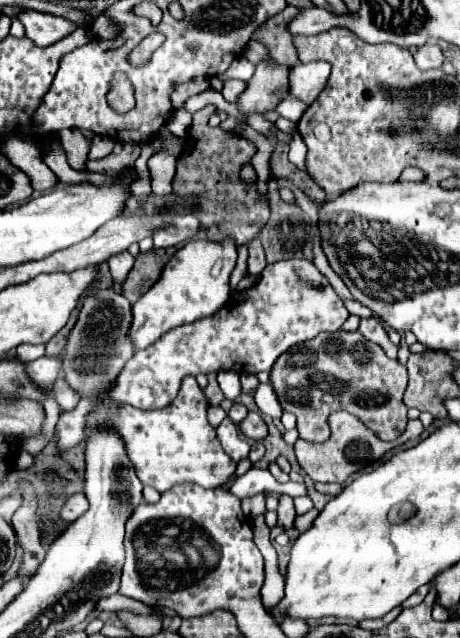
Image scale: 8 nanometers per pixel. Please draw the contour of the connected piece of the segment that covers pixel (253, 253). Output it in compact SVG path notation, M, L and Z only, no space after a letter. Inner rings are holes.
M256 237L248 243L248 273L250 275L262 273L264 267L266 267L266 257L264 257L264 249L262 249L262 241L260 241L260 237Z

